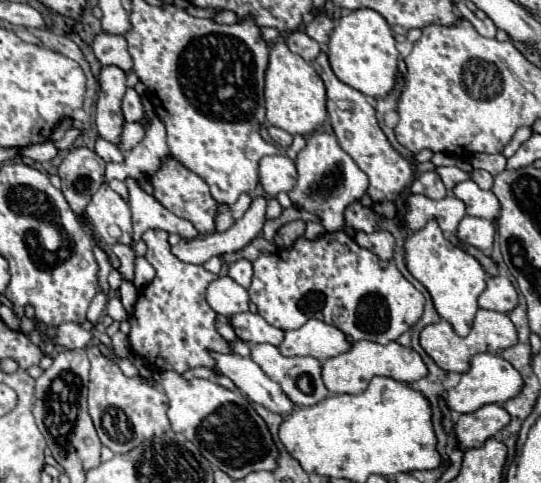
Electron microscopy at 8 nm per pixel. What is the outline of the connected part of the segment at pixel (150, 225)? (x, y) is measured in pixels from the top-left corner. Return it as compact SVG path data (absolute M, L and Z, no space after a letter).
M128 179L128 203L132 209L132 223L134 223L134 241L138 241L142 237L144 231L148 229L162 229L168 233L176 233L182 239L190 241L198 237L198 231L194 229L192 223L188 223L186 219L176 217L174 213L170 213L168 209L164 209L152 195L146 195L136 181Z

